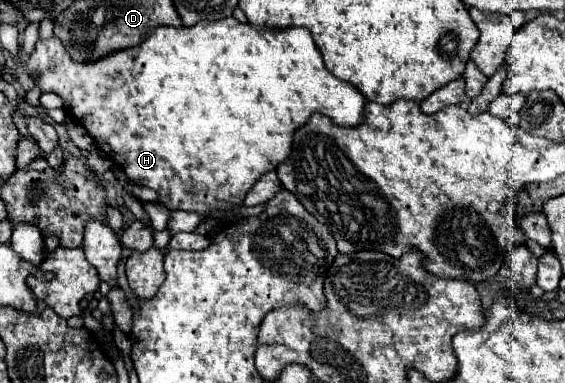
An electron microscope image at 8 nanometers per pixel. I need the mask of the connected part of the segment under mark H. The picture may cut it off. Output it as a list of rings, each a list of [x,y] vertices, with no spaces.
[[[227,16],[221,20],[209,20],[205,24],[195,24],[195,26],[181,26],[181,28],[165,28],[161,24],[161,28],[155,28],[153,34],[141,42],[141,46],[125,48],[121,52],[113,52],[113,56],[103,56],[101,60],[91,60],[81,64],[69,58],[67,48],[61,44],[61,40],[57,40],[57,36],[39,38],[33,54],[27,60],[27,70],[41,92],[53,92],[63,98],[63,108],[67,110],[67,114],[87,130],[97,150],[103,152],[109,160],[113,160],[129,176],[131,182],[159,192],[159,202],[169,208],[199,212],[199,214],[205,214],[209,210],[229,210],[235,204],[243,204],[249,188],[257,182],[257,178],[267,170],[275,170],[289,156],[293,132],[299,126],[303,126],[313,112],[321,112],[329,116],[339,126],[357,126],[363,120],[363,106],[367,102],[367,98],[357,88],[353,88],[353,84],[341,82],[325,68],[321,52],[315,46],[311,32],[307,28],[291,26],[291,28],[267,30],[267,28],[255,28],[249,22],[239,22],[233,16]]]

